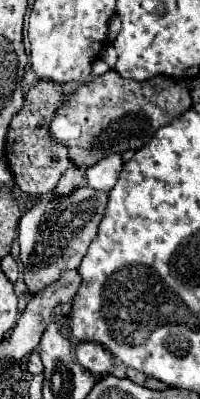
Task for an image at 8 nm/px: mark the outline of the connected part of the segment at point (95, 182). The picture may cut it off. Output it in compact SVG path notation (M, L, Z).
M110 154L86 170L86 182L96 190L112 190L122 172L122 154Z

